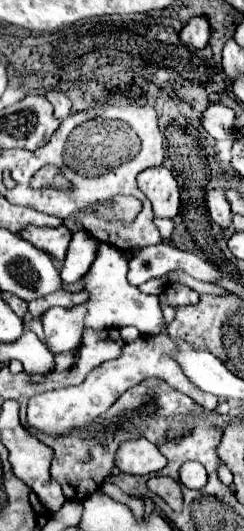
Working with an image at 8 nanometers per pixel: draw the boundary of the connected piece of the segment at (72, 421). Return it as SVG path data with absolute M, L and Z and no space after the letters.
M140 336L136 342L124 344L120 360L102 362L98 368L94 368L86 376L86 380L80 386L58 388L58 390L50 390L50 392L44 392L44 394L38 394L38 396L30 398L30 402L28 402L28 424L34 426L36 430L40 430L42 434L48 434L48 436L54 436L54 438L66 438L70 434L70 430L86 426L88 422L96 420L100 414L104 414L104 410L108 410L108 406L112 406L112 402L118 400L118 396L122 392L126 392L128 388L132 388L134 384L138 384L146 378L166 380L172 388L184 392L194 402L204 406L204 410L212 412L218 404L218 398L214 394L208 394L208 392L200 390L198 386L194 386L184 376L180 366L168 356L168 352L172 348L174 348L174 342L168 336L160 336L156 340L150 338L150 336Z

